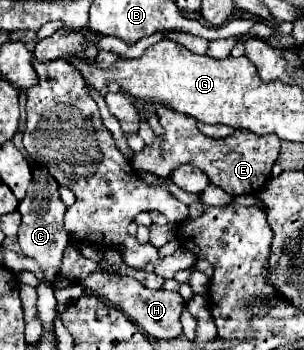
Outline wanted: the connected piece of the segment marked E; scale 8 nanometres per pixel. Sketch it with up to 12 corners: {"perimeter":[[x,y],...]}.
{"perimeter":[[158,110],[164,134],[134,152],[138,172],[192,164],[230,196],[260,192],[276,134],[208,138]]}

